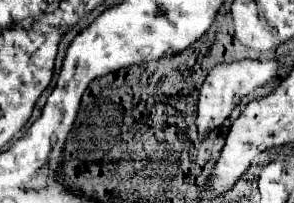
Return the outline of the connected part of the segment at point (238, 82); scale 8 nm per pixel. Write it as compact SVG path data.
M243 59L243 61L233 61L233 63L223 63L223 65L213 67L201 87L201 95L199 95L199 103L197 103L195 123L197 123L199 135L207 135L213 129L221 127L223 121L231 115L231 111L255 89L267 85L275 77L275 73L277 73L277 63L273 59L269 59L269 61Z

